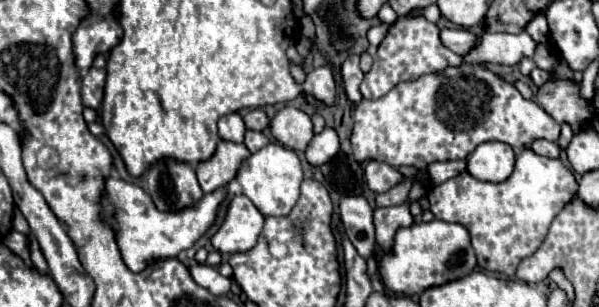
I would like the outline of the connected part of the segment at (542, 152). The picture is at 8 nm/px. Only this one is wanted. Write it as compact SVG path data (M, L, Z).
M535 140L531 150L539 156L545 156L545 158L559 158L559 146L549 140Z

